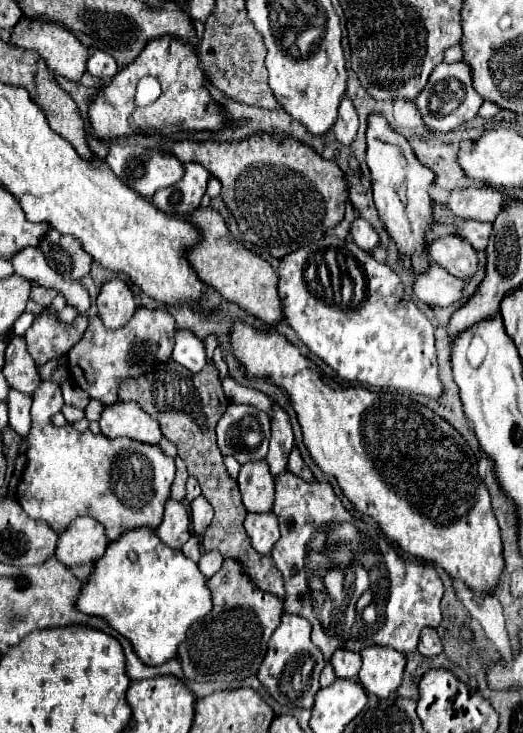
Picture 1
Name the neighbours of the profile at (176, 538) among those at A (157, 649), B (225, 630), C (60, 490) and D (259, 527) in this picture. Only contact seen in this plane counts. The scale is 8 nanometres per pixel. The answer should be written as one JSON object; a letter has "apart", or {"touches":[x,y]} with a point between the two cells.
{"A":{"touches":[164,542]},"B":"apart","C":{"touches":[163,513]},"D":"apart"}

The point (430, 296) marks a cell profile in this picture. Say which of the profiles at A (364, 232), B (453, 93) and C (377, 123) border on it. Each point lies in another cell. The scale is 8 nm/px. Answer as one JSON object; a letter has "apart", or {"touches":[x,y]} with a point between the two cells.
{"A":"apart","B":"apart","C":{"touches":[423,271]}}

